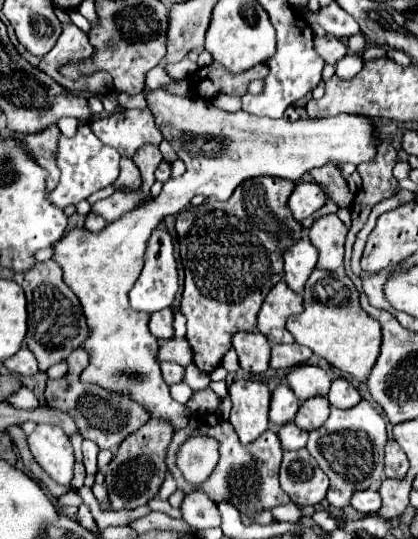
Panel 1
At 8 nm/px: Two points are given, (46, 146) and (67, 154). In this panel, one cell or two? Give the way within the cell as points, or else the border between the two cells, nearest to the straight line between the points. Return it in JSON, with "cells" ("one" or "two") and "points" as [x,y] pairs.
{"cells":"two","points":[[47,192],[53,191],[56,188],[57,182],[60,180],[60,170],[57,168],[56,165],[56,151],[57,142],[59,141],[61,134]]}

